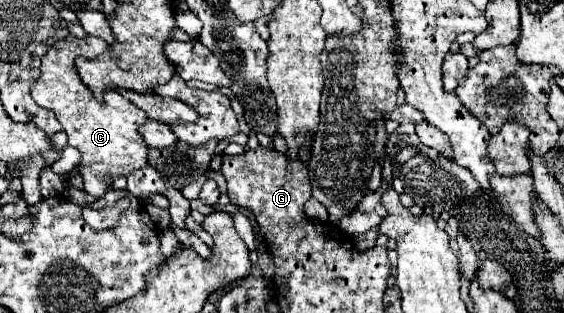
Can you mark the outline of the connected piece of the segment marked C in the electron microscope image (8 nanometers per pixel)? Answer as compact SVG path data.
M66 36L60 44L54 48L48 48L48 52L42 56L40 66L40 78L32 84L30 92L32 98L36 98L36 104L42 108L48 108L56 114L58 122L62 124L68 144L80 150L80 168L78 172L84 178L84 190L96 198L104 196L108 188L104 187L104 176L128 176L132 170L138 170L146 166L146 144L142 136L138 134L138 126L146 122L146 112L136 108L130 100L116 92L106 92L106 102L98 102L90 88L80 80L74 60L78 56L94 59L106 51L106 42L102 42L96 36L76 38Z

